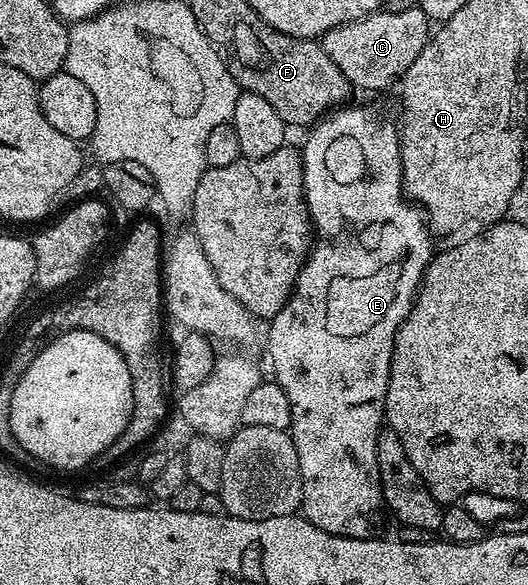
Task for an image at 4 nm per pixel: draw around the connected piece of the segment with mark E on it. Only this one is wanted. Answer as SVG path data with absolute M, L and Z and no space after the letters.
M339 107L330 115L324 116L310 130L307 142L301 145L303 159L303 198L311 215L313 233L316 238L324 237L324 241L312 248L307 262L304 263L295 291L285 303L285 307L276 317L270 318L271 330L265 333L265 353L271 356L271 365L275 368L274 380L285 391L291 404L290 435L295 444L301 483L303 484L302 516L309 523L321 527L321 531L332 533L338 537L370 537L379 517L379 509L384 508L383 484L379 482L377 467L377 439L385 425L387 407L387 388L391 374L391 360L395 336L401 323L411 313L411 306L417 300L419 286L423 284L423 273L433 258L431 251L432 230L420 206L410 200L403 187L403 151L401 148L401 129L387 117L382 117L375 109L347 109Z

